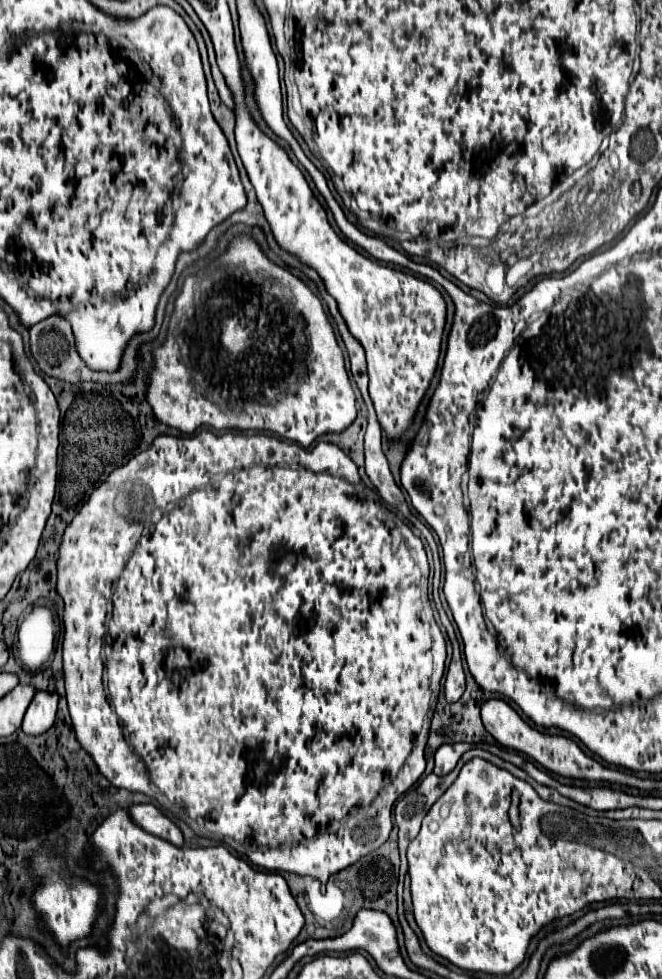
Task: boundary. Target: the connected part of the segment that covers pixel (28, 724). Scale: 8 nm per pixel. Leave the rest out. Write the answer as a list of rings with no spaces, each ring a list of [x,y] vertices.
[[[36,692],[36,696],[32,698],[32,702],[26,710],[22,730],[32,736],[44,734],[54,724],[56,708],[58,708],[58,694]]]

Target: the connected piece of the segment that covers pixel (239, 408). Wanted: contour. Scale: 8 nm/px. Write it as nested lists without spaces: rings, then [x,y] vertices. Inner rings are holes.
[[[238,236],[230,248],[236,252],[226,252],[210,268],[184,280],[166,340],[152,350],[146,400],[156,418],[186,434],[198,426],[264,430],[304,448],[324,432],[346,430],[357,416],[356,396],[319,297],[286,267],[270,262],[252,238]],[[228,258],[238,258],[238,266],[230,266]]]

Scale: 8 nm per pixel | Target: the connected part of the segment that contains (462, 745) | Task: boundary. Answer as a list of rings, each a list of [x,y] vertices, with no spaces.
[[[466,742],[442,744],[442,746],[434,752],[434,774],[446,776],[450,770],[454,770],[456,762],[460,760],[460,756],[462,756],[466,750],[470,750],[470,744],[466,744]]]

